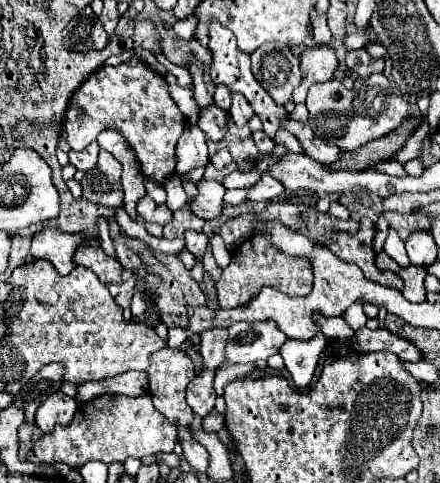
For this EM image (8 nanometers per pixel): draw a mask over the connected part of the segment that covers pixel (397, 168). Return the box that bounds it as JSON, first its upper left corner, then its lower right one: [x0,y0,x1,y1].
[367,159,407,177]

